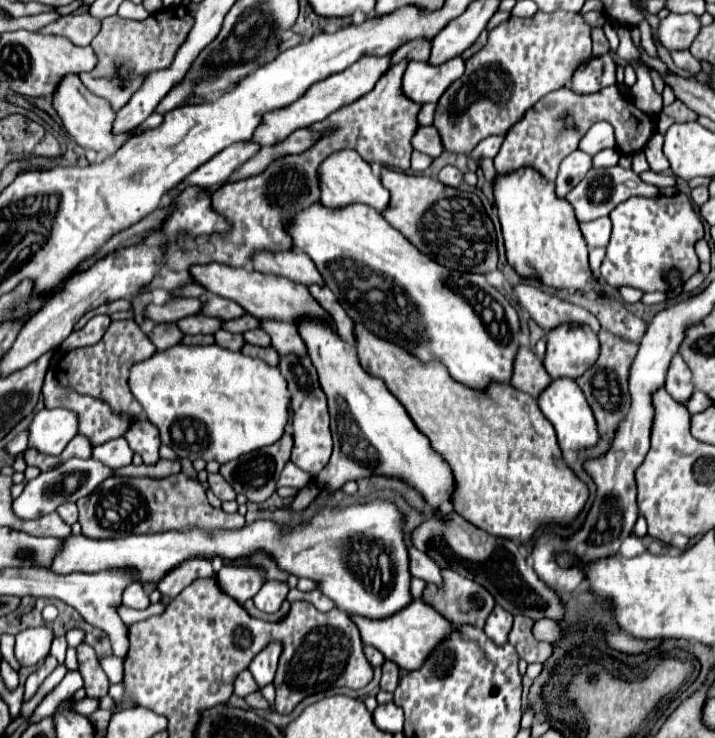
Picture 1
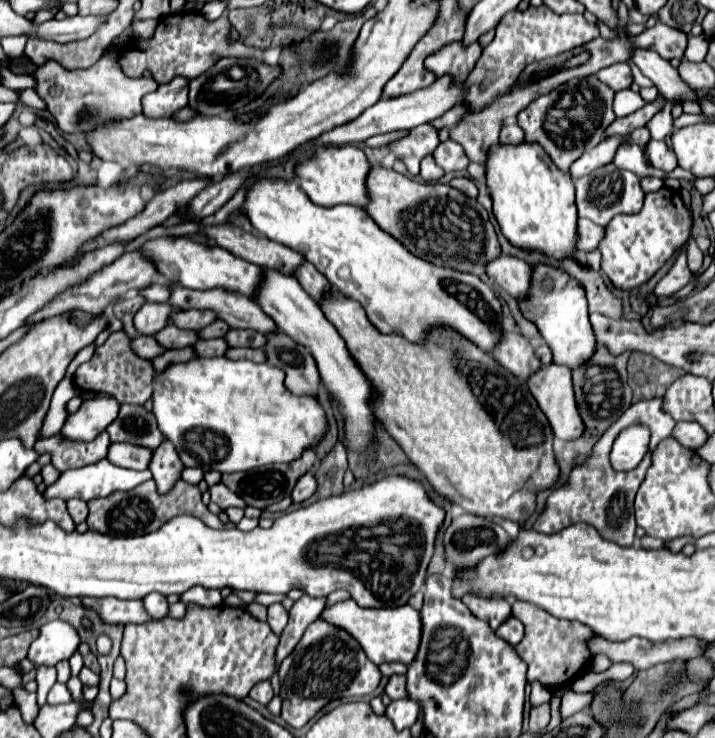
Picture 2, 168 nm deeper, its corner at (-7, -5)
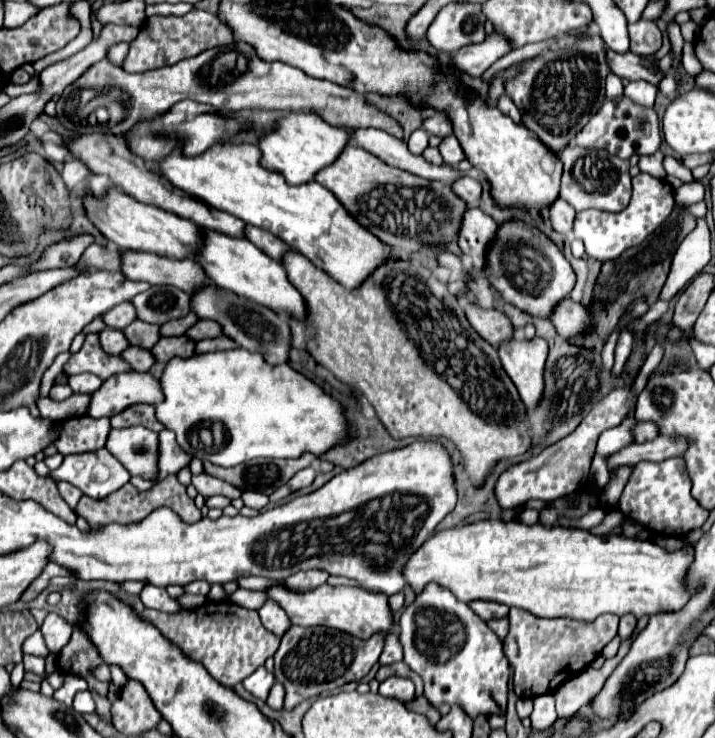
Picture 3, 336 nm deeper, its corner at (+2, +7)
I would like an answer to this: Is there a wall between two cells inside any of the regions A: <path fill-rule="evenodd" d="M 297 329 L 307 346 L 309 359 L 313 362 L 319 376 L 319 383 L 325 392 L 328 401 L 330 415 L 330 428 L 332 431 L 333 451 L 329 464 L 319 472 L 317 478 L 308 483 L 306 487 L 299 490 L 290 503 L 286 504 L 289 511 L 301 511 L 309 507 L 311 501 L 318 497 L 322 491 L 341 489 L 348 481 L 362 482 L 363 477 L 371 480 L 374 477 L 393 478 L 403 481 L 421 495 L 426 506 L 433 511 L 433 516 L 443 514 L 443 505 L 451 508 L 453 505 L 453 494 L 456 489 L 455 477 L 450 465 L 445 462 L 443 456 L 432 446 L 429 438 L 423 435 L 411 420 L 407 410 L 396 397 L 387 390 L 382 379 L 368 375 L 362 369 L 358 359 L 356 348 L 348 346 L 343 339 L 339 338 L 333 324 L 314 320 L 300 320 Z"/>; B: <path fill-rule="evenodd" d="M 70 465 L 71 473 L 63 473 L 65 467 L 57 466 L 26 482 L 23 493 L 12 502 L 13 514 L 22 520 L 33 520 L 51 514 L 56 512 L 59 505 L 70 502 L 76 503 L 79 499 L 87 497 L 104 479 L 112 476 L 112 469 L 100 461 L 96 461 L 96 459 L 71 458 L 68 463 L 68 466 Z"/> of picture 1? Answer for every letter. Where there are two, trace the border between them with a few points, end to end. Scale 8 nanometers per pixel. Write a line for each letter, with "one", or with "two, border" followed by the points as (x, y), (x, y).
A: one
B: one

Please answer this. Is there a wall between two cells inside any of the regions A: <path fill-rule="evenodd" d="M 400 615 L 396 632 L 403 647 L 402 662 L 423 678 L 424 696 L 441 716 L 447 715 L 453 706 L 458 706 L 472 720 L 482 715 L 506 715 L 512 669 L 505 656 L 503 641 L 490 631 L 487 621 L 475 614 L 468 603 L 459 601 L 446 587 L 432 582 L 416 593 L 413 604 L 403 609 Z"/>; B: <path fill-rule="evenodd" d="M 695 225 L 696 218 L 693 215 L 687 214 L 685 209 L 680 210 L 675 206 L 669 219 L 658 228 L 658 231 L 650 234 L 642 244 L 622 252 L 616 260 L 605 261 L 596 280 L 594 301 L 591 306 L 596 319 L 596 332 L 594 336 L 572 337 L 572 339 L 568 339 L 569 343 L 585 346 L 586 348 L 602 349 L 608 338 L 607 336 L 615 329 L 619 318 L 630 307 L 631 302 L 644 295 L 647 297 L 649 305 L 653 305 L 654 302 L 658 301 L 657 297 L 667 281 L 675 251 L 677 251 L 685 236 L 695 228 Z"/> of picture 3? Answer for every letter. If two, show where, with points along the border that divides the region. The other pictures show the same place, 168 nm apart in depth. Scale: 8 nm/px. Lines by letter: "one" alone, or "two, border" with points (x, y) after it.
A: one
B: one

